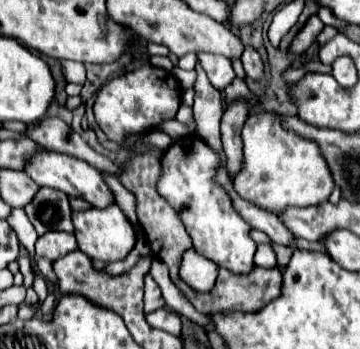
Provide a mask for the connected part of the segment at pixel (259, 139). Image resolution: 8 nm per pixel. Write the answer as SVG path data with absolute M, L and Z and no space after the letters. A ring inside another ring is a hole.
M261 110L251 114L245 120L241 138L243 166L233 180L241 198L275 214L283 212L287 206L315 206L329 200L335 184L319 144L283 128L277 112Z

